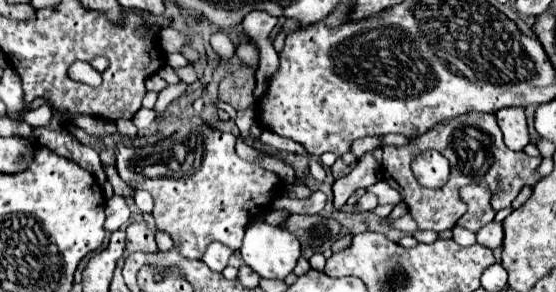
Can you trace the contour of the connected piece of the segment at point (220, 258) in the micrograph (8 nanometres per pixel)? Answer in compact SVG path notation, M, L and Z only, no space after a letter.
M211 243L203 255L203 261L207 263L209 269L213 271L223 271L227 267L229 257L233 255L233 251L221 243Z

